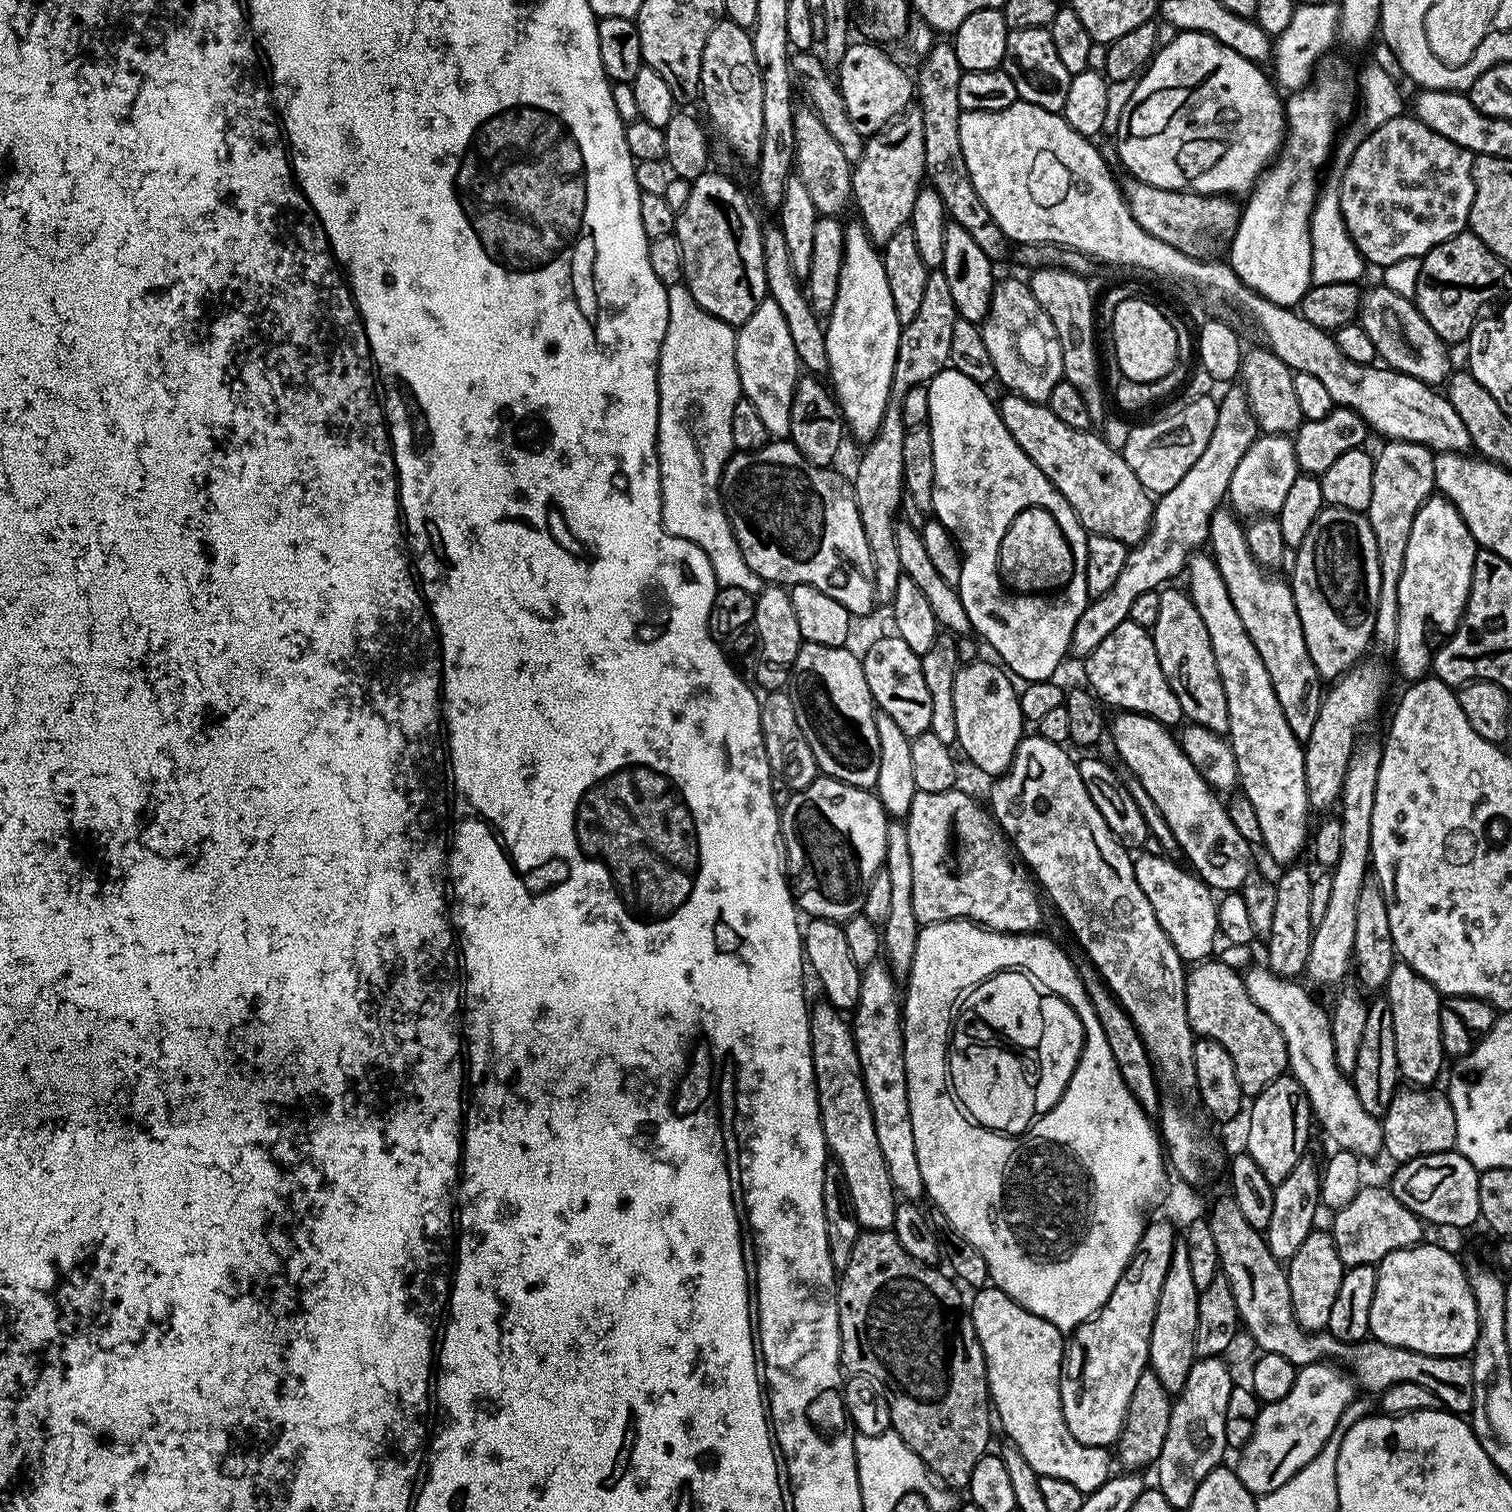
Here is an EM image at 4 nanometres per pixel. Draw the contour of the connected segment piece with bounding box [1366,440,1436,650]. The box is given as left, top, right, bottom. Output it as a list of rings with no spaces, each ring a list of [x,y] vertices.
[[[1393,440],[1385,445],[1374,456],[1374,491],[1370,494],[1370,506],[1366,515],[1374,530],[1374,542],[1378,542],[1378,570],[1382,570],[1374,640],[1377,645],[1380,643],[1382,647],[1392,650],[1395,649],[1398,638],[1398,582],[1402,582],[1402,566],[1406,566],[1406,542],[1410,542],[1410,526],[1414,526],[1414,514],[1418,514],[1436,487],[1436,457],[1425,444]]]

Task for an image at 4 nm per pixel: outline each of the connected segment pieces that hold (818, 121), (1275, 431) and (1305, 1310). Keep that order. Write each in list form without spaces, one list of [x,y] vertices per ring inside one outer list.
[[[807,106],[796,108],[794,118],[794,130],[796,131],[796,158],[794,161],[795,175],[806,186],[810,198],[814,202],[817,213],[820,216],[836,216],[844,207],[849,207],[852,200],[852,169],[853,161],[842,154],[838,142],[830,135],[830,130],[822,126],[822,118]]]
[[[1267,346],[1252,348],[1243,353],[1240,366],[1239,383],[1248,396],[1248,405],[1256,419],[1256,427],[1266,436],[1292,436],[1304,423],[1302,406],[1294,390],[1292,369],[1272,353]]]
[[[1314,1230],[1302,1242],[1299,1250],[1287,1261],[1286,1271],[1290,1282],[1290,1302],[1294,1310],[1294,1318],[1306,1332],[1323,1332],[1330,1322],[1330,1310],[1334,1306],[1334,1298],[1338,1298],[1338,1286],[1342,1286],[1342,1278],[1346,1265],[1338,1258],[1337,1247],[1334,1246],[1329,1231]]]

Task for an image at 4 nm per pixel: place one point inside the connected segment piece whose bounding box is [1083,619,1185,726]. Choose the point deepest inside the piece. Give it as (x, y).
(1123, 670)

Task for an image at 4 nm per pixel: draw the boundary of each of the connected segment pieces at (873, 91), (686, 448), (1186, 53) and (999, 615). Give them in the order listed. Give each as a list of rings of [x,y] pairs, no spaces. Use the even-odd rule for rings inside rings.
[[[856,42],[849,43],[848,49],[846,50],[846,54],[842,58],[842,62],[840,63],[840,67],[838,69],[838,83],[840,85],[840,93],[842,94],[842,102],[846,104],[846,114],[850,116],[850,122],[854,122],[854,130],[858,130],[858,134],[865,138],[874,135],[876,132],[881,132],[885,126],[887,126],[890,121],[895,120],[897,116],[900,115],[901,112],[905,111],[909,107],[908,104],[910,102],[913,103],[914,100],[914,80],[911,75],[909,77],[906,73],[904,73],[904,68],[899,64],[896,60],[891,60],[890,57],[887,56],[886,53],[883,52],[883,47],[877,46],[872,42],[862,42],[864,44],[856,44]]]
[[[681,282],[668,288],[668,321],[666,338],[660,347],[660,364],[656,367],[656,381],[660,395],[660,413],[656,431],[656,452],[660,455],[660,497],[664,529],[678,538],[694,542],[710,558],[717,585],[722,588],[738,586],[738,590],[759,593],[762,581],[746,562],[732,533],[732,523],[720,503],[720,475],[729,456],[733,455],[730,438],[730,418],[734,406],[742,398],[738,366],[736,365],[737,329],[714,318],[690,294],[687,284]]]
[[[1182,32],[1168,45],[1161,47],[1156,55],[1152,57],[1147,68],[1139,77],[1134,94],[1126,103],[1122,112],[1121,122],[1114,137],[1116,143],[1116,156],[1124,163],[1124,168],[1129,172],[1129,177],[1140,180],[1162,190],[1174,190],[1175,192],[1199,192],[1201,196],[1219,196],[1221,194],[1237,194],[1236,192],[1251,193],[1255,188],[1257,180],[1264,175],[1265,168],[1276,159],[1279,151],[1284,146],[1286,135],[1286,117],[1284,114],[1285,101],[1281,93],[1274,87],[1269,73],[1263,67],[1250,63],[1242,54],[1234,54],[1226,46],[1219,44],[1214,38],[1210,38],[1201,32]]]
[[[950,366],[945,368],[943,372],[939,372],[933,380],[929,380],[927,385],[929,410],[926,413],[926,423],[928,429],[932,432],[932,441],[934,442],[934,486],[932,487],[932,512],[935,519],[940,521],[942,526],[946,526],[946,530],[952,535],[960,549],[960,582],[958,591],[962,598],[962,606],[966,606],[966,614],[972,623],[972,632],[975,633],[981,641],[985,640],[998,655],[999,659],[1006,665],[1007,671],[1013,677],[1019,678],[1021,681],[1030,680],[1051,680],[1057,674],[1056,667],[1064,660],[1064,655],[1069,655],[1072,646],[1072,635],[1074,634],[1074,626],[1078,622],[1078,618],[1082,618],[1082,614],[1086,610],[1086,606],[1090,602],[1088,587],[1086,586],[1086,558],[1088,557],[1088,538],[1089,533],[1085,532],[1084,527],[1080,525],[1080,519],[1074,514],[1074,510],[1070,506],[1070,502],[1066,502],[1066,498],[1062,498],[1062,494],[1055,488],[1046,478],[1046,474],[1042,474],[1042,470],[1038,470],[1038,466],[1034,466],[1034,462],[1025,454],[1018,446],[1018,442],[1014,442],[1014,438],[1006,430],[1006,426],[1002,422],[997,405],[994,400],[987,396],[985,389],[981,385],[976,384],[970,378],[966,378],[966,374],[958,374],[958,370],[954,370]],[[1027,508],[1044,508],[1058,522],[1058,526],[1064,531],[1066,542],[1072,547],[1074,554],[1074,574],[1071,582],[1059,594],[1009,594],[1006,591],[1006,585],[1000,575],[1000,543],[1006,534],[1006,530],[1012,524],[1012,520],[1020,512],[1025,512]]]

